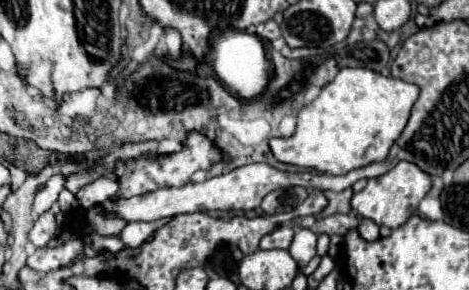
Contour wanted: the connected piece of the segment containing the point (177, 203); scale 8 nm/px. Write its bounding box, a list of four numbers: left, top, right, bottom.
[102,144,398,222]

